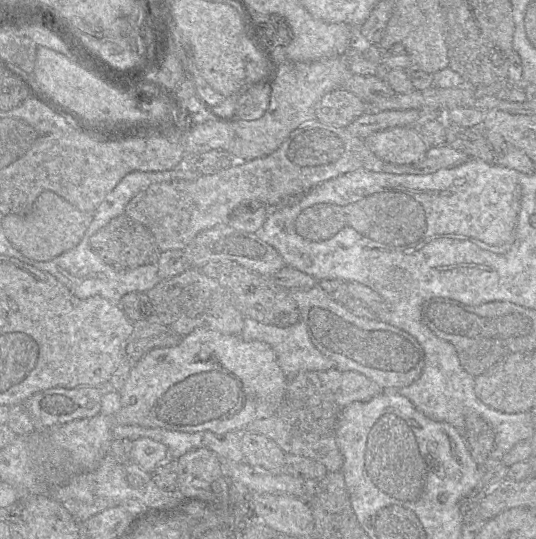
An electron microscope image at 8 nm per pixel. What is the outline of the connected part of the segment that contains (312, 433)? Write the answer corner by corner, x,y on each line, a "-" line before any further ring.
335,367
327,371
305,371
288,379
284,400
269,418
249,424
247,431
272,439
285,452
323,464
328,472
341,471
343,455
336,440
339,417
345,407
357,401
369,401
380,395
382,388
361,373
340,371

